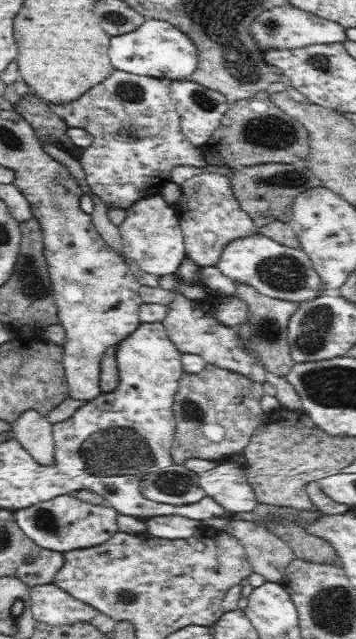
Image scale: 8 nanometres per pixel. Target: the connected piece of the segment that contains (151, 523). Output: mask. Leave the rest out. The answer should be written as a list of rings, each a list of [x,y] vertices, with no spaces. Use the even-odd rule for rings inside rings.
[[[159,515],[148,518],[146,532],[154,537],[182,540],[195,535],[202,521],[179,515]]]

